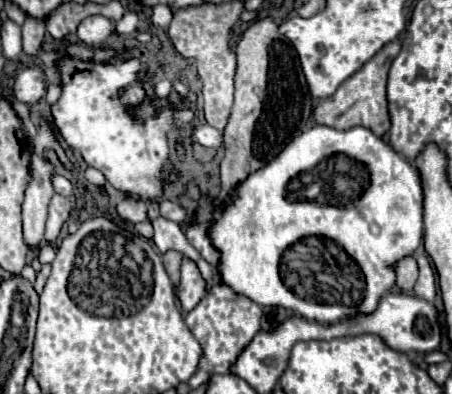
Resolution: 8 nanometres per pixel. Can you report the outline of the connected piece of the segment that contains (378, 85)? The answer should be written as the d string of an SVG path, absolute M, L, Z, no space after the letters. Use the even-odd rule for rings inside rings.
M397 40L389 42L383 50L379 50L359 72L355 72L351 78L347 78L331 98L319 102L319 106L313 110L315 122L337 128L337 130L365 126L381 138L389 130L389 112L387 112L387 94L385 94L387 72L389 72L393 58L399 54L399 50L401 50L401 44Z

